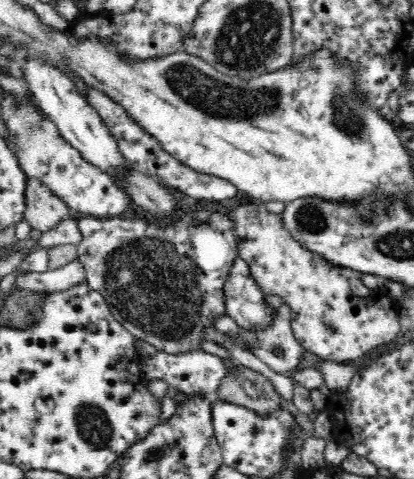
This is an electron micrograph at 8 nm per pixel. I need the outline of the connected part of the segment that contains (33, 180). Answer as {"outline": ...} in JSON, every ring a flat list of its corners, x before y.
{"outline":[[25,175,25,211,28,223,41,232,67,217,70,207,40,177]]}

